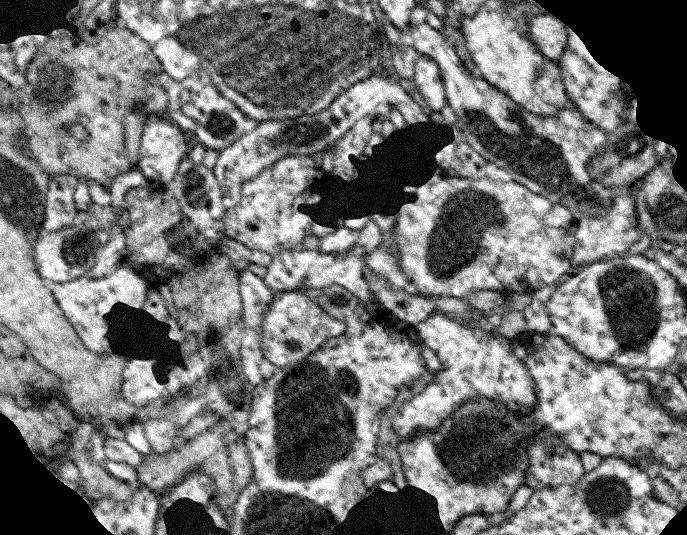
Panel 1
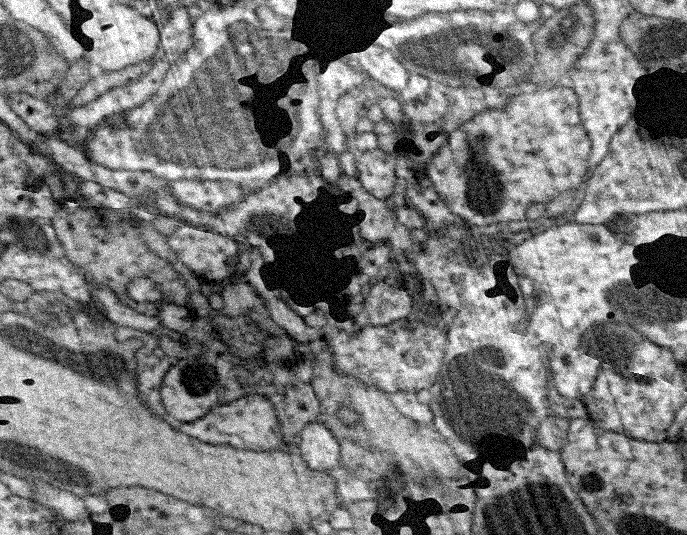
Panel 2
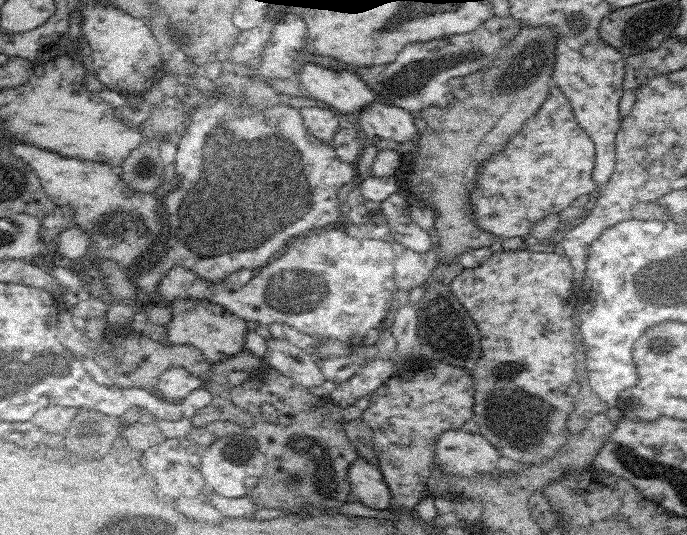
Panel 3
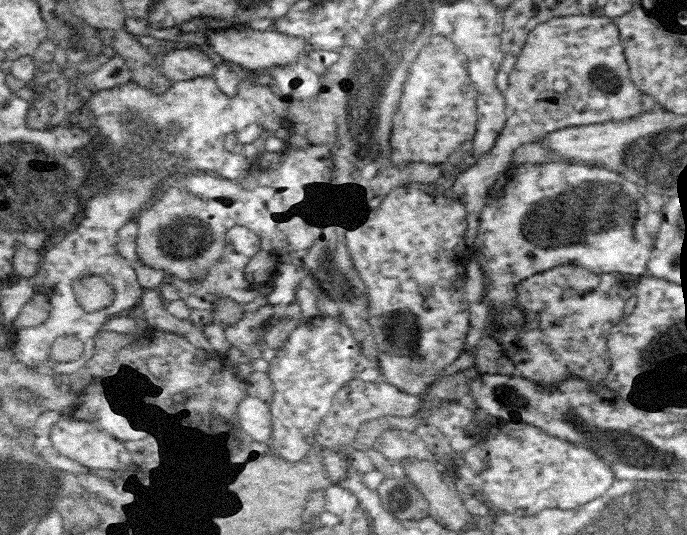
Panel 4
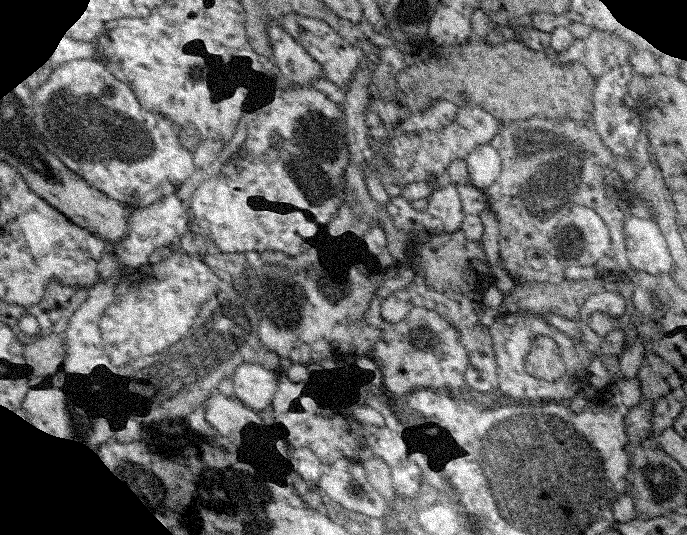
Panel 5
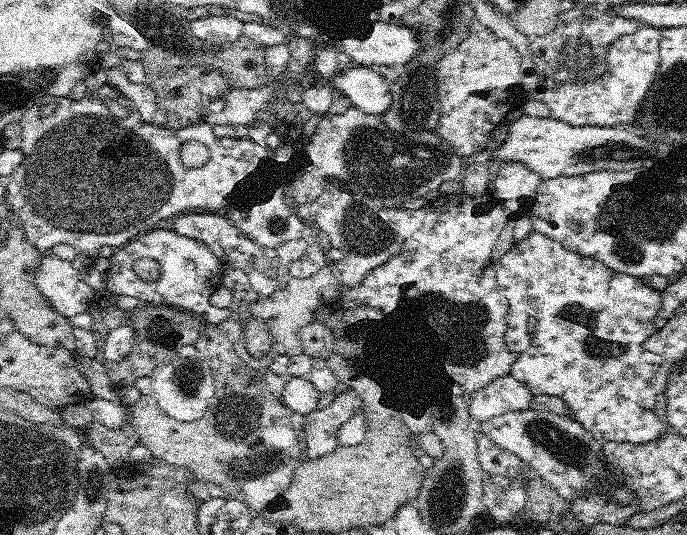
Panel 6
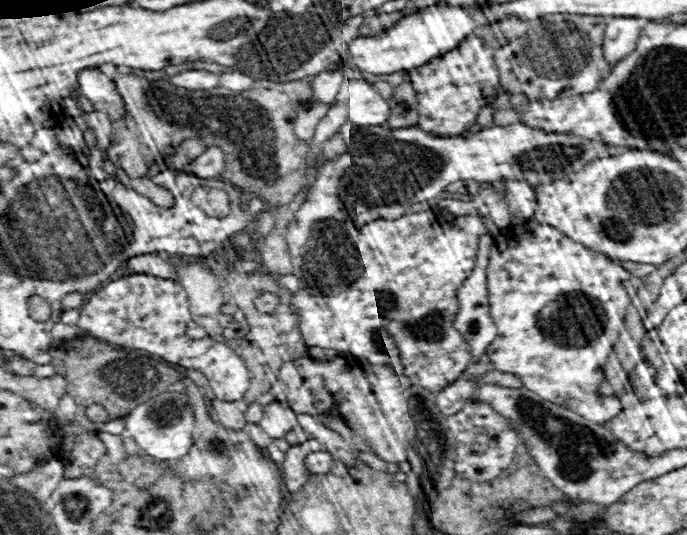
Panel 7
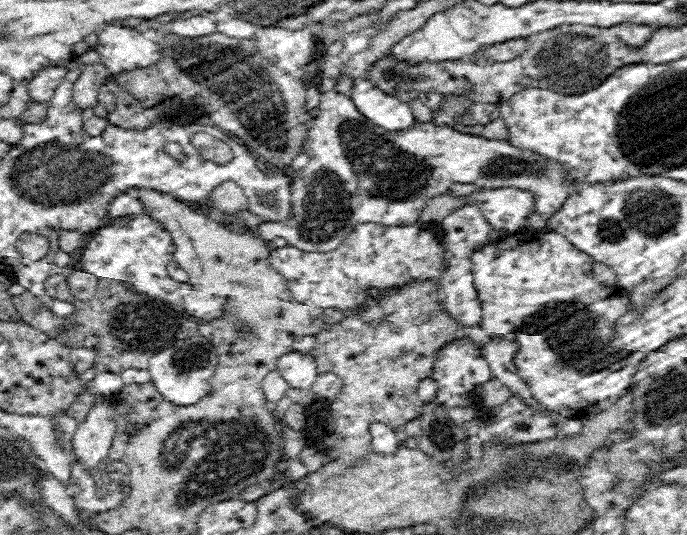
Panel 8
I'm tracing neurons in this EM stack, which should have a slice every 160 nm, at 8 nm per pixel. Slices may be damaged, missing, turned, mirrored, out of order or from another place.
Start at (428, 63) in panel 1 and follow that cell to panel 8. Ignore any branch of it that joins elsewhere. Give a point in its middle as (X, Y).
(390, 112)

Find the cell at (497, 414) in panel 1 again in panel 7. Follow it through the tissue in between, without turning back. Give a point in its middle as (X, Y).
(558, 308)

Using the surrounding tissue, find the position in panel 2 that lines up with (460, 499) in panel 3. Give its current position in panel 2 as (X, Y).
(399, 468)

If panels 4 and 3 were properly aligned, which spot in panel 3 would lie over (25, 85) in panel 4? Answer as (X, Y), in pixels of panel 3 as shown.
(135, 130)

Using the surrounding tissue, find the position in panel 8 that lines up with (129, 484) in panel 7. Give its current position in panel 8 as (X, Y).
(146, 432)

